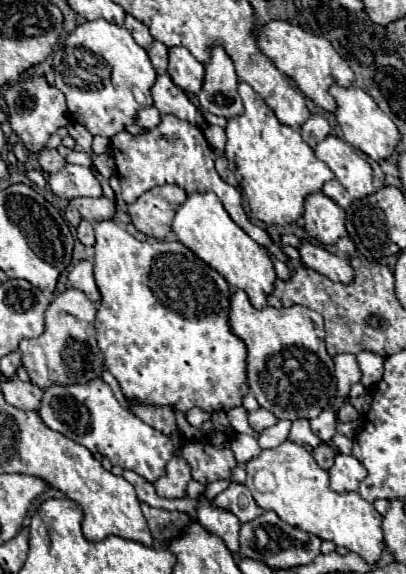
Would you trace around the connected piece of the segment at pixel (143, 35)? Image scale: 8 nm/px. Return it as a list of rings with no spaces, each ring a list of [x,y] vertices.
[[[126,16],[126,30],[130,30],[130,34],[132,34],[132,38],[142,46],[142,48],[150,48],[152,46],[152,42],[154,42],[154,38],[150,36],[150,32],[148,32],[148,26],[144,26],[140,20],[136,20],[134,16]]]

